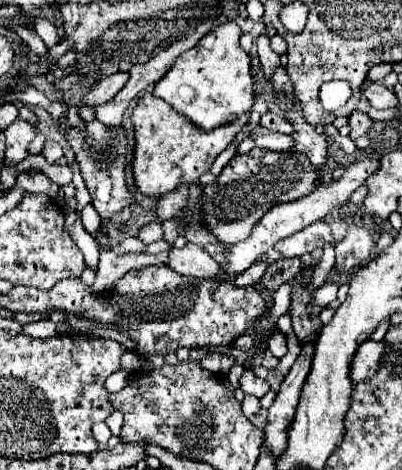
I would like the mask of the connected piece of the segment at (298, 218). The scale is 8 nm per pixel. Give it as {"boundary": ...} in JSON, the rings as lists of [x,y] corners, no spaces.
{"boundary":[[[372,153],[372,155],[366,155],[366,157],[358,157],[356,161],[352,161],[346,171],[342,173],[342,177],[338,181],[332,181],[328,185],[318,185],[318,189],[314,189],[314,193],[306,195],[306,197],[300,197],[298,201],[290,201],[290,203],[282,203],[282,205],[276,205],[274,209],[270,209],[260,221],[258,225],[254,225],[250,237],[246,241],[240,241],[236,245],[232,245],[230,253],[226,255],[226,275],[222,277],[222,281],[230,281],[230,277],[246,271],[254,261],[262,259],[266,255],[268,249],[272,249],[280,239],[286,239],[290,237],[290,233],[298,233],[302,231],[304,227],[316,223],[316,221],[322,221],[334,207],[342,207],[348,203],[350,195],[360,187],[364,185],[364,181],[374,173],[378,171],[378,165],[380,165],[380,155],[378,153]]]}

